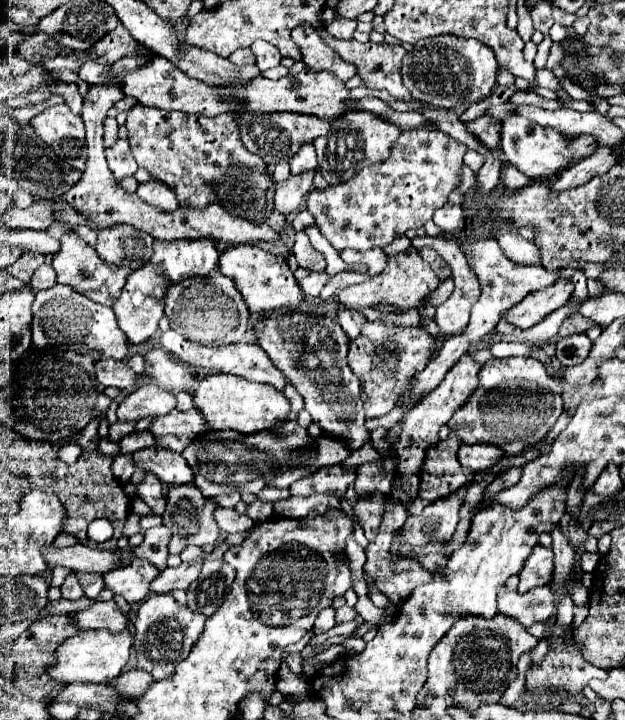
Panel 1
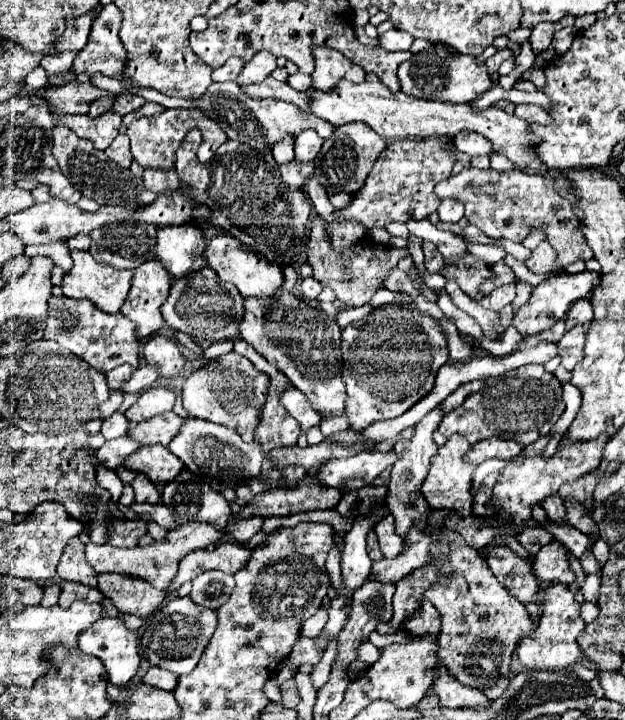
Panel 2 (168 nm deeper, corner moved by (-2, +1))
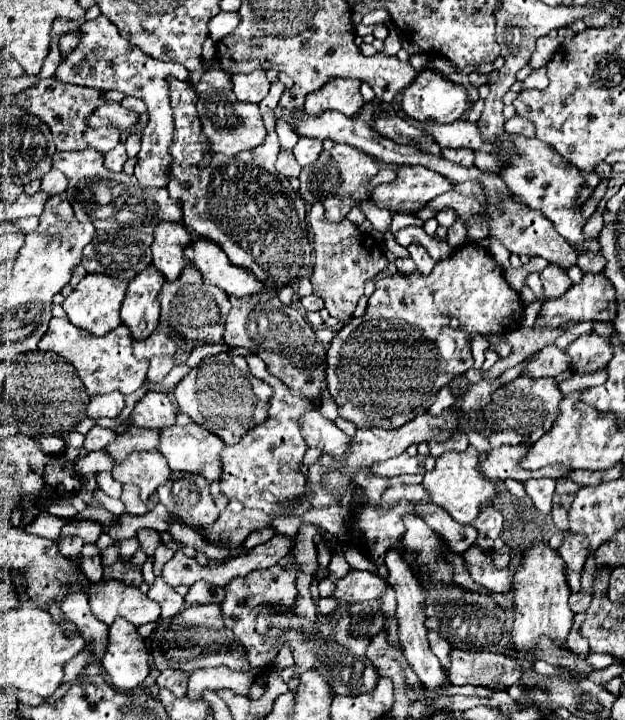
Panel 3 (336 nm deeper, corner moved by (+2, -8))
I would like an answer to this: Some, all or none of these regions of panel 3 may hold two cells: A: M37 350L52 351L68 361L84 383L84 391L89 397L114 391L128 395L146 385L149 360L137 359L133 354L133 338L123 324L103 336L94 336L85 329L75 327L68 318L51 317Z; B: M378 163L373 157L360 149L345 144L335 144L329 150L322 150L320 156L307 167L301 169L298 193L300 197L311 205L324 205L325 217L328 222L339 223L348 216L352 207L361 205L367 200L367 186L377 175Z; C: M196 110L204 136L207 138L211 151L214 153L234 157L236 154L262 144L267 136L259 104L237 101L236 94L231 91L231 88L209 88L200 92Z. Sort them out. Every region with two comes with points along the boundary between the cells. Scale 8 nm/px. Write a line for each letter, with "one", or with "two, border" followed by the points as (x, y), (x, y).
A: one
B: one
C: one

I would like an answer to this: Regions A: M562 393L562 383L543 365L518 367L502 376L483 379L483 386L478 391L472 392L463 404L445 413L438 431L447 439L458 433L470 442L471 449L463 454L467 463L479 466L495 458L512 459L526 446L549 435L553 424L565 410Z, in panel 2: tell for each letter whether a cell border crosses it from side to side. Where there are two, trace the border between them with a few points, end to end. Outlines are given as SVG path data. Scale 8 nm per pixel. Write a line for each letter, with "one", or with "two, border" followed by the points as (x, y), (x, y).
A: two, border (471, 445), (482, 438), (496, 435), (502, 439), (512, 439), (523, 448)

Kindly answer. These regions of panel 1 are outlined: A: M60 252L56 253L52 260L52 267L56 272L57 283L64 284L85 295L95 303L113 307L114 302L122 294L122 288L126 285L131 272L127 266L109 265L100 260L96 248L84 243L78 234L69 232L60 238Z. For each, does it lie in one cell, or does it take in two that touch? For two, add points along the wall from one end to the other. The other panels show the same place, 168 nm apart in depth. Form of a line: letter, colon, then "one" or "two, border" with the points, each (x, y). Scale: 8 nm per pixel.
A: one

